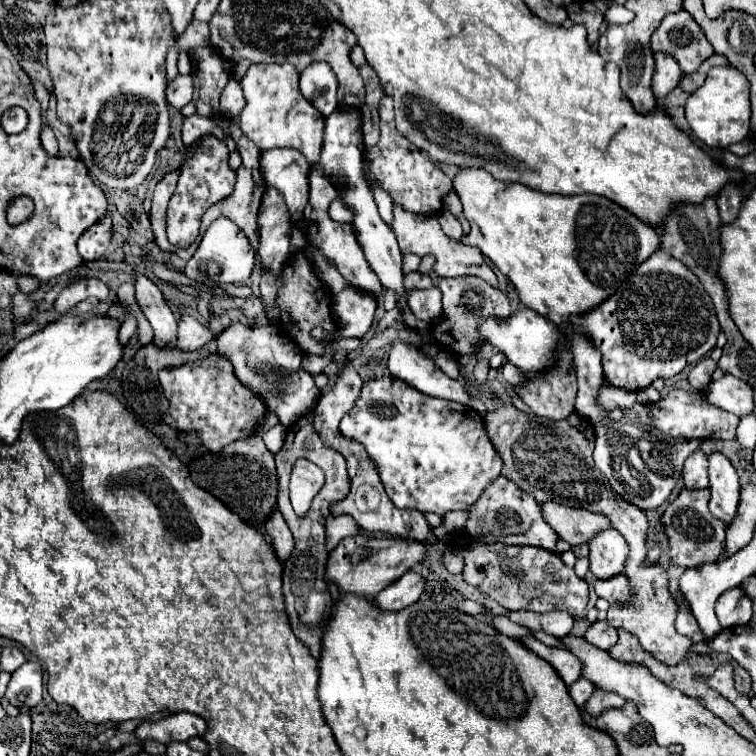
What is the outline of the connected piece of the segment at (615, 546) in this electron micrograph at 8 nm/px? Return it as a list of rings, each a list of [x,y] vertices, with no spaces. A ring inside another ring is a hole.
[[[614,529],[598,533],[590,543],[590,571],[596,579],[612,579],[624,573],[624,565],[630,549],[622,535]]]

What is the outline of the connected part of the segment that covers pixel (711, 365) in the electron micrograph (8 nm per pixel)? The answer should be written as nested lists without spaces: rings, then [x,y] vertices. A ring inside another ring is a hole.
[[[710,357],[700,359],[700,361],[692,367],[692,371],[688,373],[688,381],[690,381],[690,385],[692,385],[694,389],[702,391],[702,389],[710,383],[714,369],[716,369],[716,361],[712,361]]]

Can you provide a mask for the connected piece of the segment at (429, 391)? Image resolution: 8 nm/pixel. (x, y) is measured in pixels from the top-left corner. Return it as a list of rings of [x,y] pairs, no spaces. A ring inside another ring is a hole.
[[[406,341],[392,343],[388,369],[394,377],[406,381],[424,395],[456,401],[462,405],[470,403],[470,397],[460,381],[452,381],[426,353],[408,345]]]

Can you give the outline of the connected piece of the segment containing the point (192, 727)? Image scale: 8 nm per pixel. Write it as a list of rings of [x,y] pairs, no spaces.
[[[178,713],[168,715],[168,719],[160,719],[154,723],[140,723],[136,727],[136,739],[142,745],[146,739],[158,743],[170,741],[188,741],[190,737],[198,737],[206,731],[206,721],[194,713]]]

